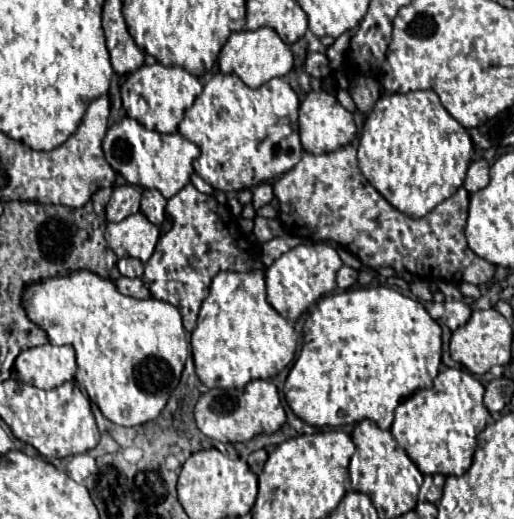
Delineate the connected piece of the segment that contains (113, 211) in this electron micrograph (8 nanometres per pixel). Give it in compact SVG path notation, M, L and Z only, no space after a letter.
M117 185L105 208L106 220L111 223L119 223L129 215L139 213L139 203L141 203L141 189L139 187Z

